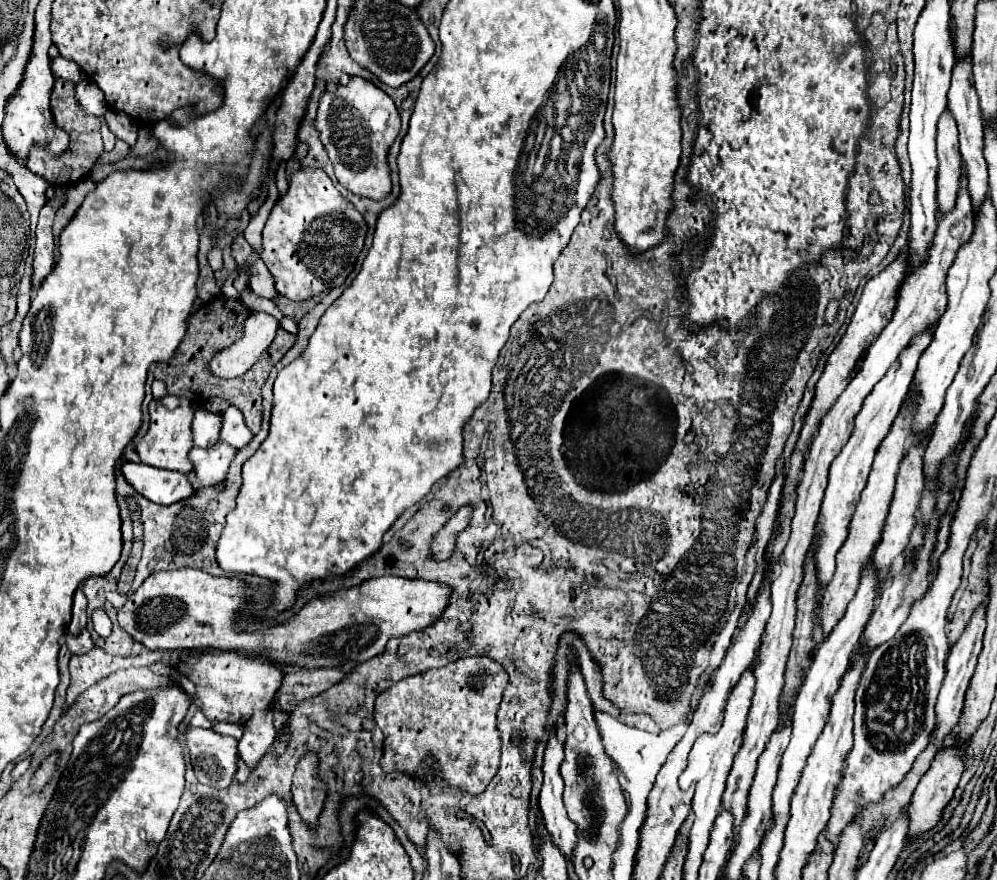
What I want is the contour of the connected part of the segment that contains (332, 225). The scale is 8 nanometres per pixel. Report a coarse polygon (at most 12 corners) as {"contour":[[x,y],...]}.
{"contour":[[300,168],[260,258],[304,302],[346,282],[364,216],[324,170]]}

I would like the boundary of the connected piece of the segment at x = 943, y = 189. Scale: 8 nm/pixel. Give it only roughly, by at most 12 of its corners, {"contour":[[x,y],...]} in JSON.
{"contour":[[946,108],[938,118],[938,204],[954,208],[962,158]]}

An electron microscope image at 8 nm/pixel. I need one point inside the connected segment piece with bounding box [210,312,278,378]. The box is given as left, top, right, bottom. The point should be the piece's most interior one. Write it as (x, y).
(232, 362)

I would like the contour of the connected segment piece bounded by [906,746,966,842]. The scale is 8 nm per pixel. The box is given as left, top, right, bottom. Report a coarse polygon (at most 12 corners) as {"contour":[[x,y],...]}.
{"contour":[[942,750],[914,790],[908,842],[942,820],[964,772],[964,750]]}

